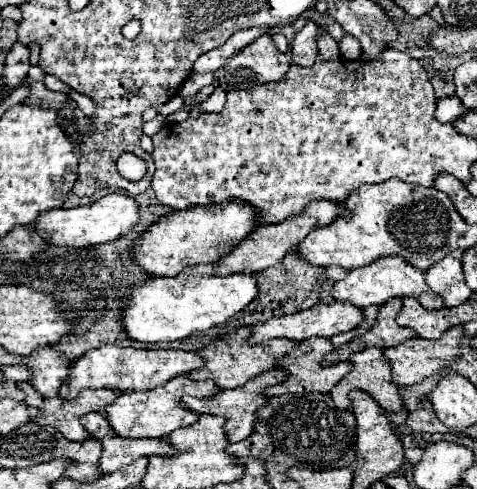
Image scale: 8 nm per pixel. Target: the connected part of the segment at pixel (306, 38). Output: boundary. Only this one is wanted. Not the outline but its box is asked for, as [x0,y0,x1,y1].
[292,22,326,66]

